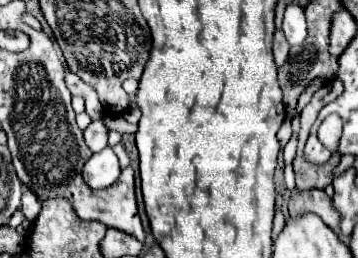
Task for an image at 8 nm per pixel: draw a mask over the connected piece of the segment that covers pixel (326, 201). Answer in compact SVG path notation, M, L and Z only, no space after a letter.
M295 189L291 193L291 199L289 199L289 215L291 217L297 217L297 215L303 215L307 211L319 215L325 221L325 225L329 225L337 233L339 215L331 207L331 199L327 197L327 193L323 189L307 189L307 191Z

